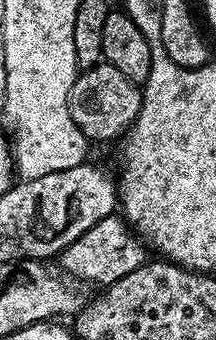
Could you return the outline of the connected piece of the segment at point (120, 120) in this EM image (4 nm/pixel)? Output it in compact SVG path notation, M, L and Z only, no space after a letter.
M100 61L95 67L80 70L69 93L69 113L73 113L73 121L77 121L77 129L85 133L88 141L95 142L96 139L99 143L107 143L115 138L118 140L130 127L131 122L139 116L142 104L142 90L133 80L125 77L121 69L106 61Z

